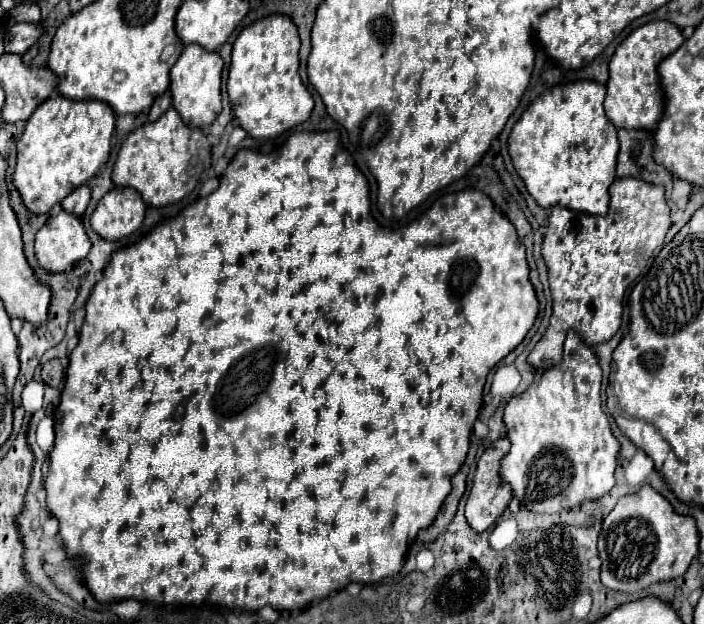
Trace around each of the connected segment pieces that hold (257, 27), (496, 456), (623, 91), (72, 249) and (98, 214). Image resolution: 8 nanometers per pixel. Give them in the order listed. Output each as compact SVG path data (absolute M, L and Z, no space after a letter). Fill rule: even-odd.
M266 16L246 26L232 48L228 96L234 118L252 138L274 138L306 122L314 100L298 74L300 38L294 22L286 16Z
M498 438L484 450L484 454L478 460L474 482L472 482L468 500L466 500L466 520L468 520L470 528L476 532L484 532L486 528L490 528L502 516L502 512L508 508L508 504L512 500L510 486L506 482L502 482L502 478L500 478L500 460L508 454L508 450L510 450L510 440Z
M652 20L636 28L626 40L616 46L616 52L610 60L610 80L606 84L606 116L616 128L644 128L654 130L658 116L662 114L664 96L658 84L658 64L678 50L684 42L684 36L678 26L668 20Z
M68 212L52 216L36 234L36 260L48 272L64 272L90 252L82 222Z
M114 188L98 202L90 224L104 240L120 240L140 228L144 212L146 204L136 190Z

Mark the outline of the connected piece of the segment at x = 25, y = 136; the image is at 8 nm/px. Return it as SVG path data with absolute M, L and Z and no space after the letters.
M60 94L54 98L50 96L42 106L34 110L30 120L26 122L26 128L18 140L18 160L16 170L12 174L12 182L16 190L20 192L20 198L24 206L34 214L46 214L52 210L54 204L60 204L68 192L74 188L86 184L98 168L108 160L110 156L110 140L114 134L114 112L110 106L98 100L68 100Z

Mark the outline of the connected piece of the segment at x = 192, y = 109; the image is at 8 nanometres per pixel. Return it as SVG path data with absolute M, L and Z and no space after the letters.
M198 44L184 46L184 52L176 60L170 70L170 92L172 106L178 110L186 126L204 128L214 122L214 118L222 112L220 106L220 76L222 76L222 58L216 52L208 52Z

